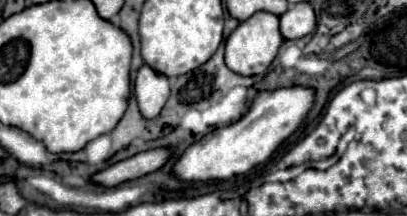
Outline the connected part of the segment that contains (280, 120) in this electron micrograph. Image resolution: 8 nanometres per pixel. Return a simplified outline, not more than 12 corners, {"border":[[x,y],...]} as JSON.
{"border":[[311,87],[261,91],[249,113],[189,145],[179,181],[267,161],[313,107]]}

